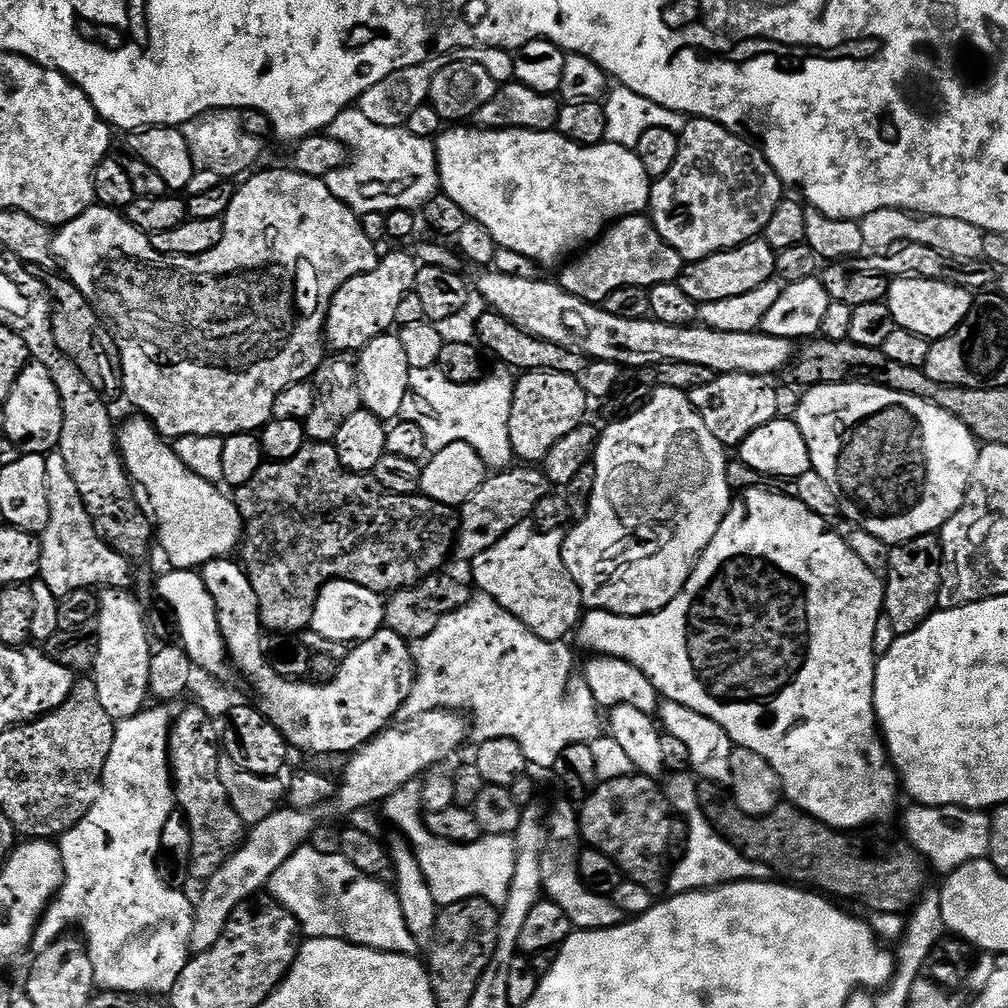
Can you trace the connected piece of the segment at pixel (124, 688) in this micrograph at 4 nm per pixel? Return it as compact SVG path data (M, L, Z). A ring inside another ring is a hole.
M104 590L99 593L100 615L98 625L98 654L94 679L98 686L98 699L106 714L114 721L125 720L144 711L150 700L150 662L154 651L145 613L140 604L124 590Z

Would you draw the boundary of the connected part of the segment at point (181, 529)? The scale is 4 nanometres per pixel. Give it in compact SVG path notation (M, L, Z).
M146 418L128 420L118 432L120 454L124 457L124 466L128 475L137 485L144 487L148 495L147 507L150 509L151 519L154 521L154 536L158 541L158 548L168 555L168 560L176 570L199 570L212 560L222 560L233 555L232 551L239 549L242 544L243 521L240 511L236 509L236 501L231 495L223 496L217 485L209 480L198 478L178 458L175 447L165 440L154 425Z

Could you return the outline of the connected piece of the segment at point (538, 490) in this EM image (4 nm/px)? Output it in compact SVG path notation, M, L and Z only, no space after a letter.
M512 466L507 470L500 470L489 475L484 484L478 486L478 490L474 490L471 498L466 503L461 504L458 509L458 531L454 545L455 555L457 557L460 555L464 562L471 562L474 558L478 558L478 554L490 550L490 546L497 544L507 532L514 530L518 524L525 523L531 517L535 507L538 506L538 502L549 494L549 482L544 477L543 471L536 466Z

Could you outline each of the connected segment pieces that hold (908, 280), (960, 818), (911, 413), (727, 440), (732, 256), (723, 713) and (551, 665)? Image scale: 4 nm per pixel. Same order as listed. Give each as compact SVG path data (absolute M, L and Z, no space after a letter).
M921 276L896 278L889 283L886 303L897 328L922 334L929 342L949 336L970 314L973 293L967 288L959 288L946 280L927 280Z
M915 805L904 816L904 832L908 835L906 840L910 847L940 874L983 860L992 850L992 817L984 810Z
M849 382L846 384L813 384L800 397L800 405L795 416L795 422L802 430L802 438L806 438L806 446L810 450L812 471L817 472L830 490L834 490L834 498L838 498L840 516L849 520L849 525L874 534L874 538L882 538L889 546L905 544L919 536L930 536L939 533L947 524L948 519L964 504L964 496L968 492L968 483L974 474L974 466L978 462L981 445L972 431L963 422L946 414L938 406L930 402L922 402L922 398L914 398L910 394L898 394L898 390L883 388L877 384L861 384Z
M726 372L713 375L712 380L706 382L706 386L698 386L689 392L688 401L720 444L738 446L747 436L754 434L758 426L766 426L766 422L777 419L776 387L777 385L766 376Z
M763 238L748 240L736 248L727 248L724 252L715 252L701 260L685 263L678 282L698 305L722 302L722 298L738 298L738 294L758 290L762 282L776 276L776 254Z
M760 486L748 488L741 491L733 499L730 510L722 522L722 526L718 526L718 534L714 534L710 546L706 546L706 550L701 554L700 561L694 566L694 570L690 574L686 586L669 604L662 610L652 612L649 616L619 616L613 612L603 612L597 608L585 611L578 625L580 644L588 651L588 654L613 656L616 660L625 660L633 664L638 670L642 670L642 674L646 678L650 678L650 682L665 701L681 704L698 714L702 714L706 718L710 718L714 722L718 722L718 726L722 726L722 730L726 730L726 734L731 738L735 747L754 750L754 754L762 754L762 758L766 758L766 762L770 762L770 766L774 766L774 774L778 774L778 778L783 782L787 799L795 804L802 812L807 812L813 819L820 820L823 824L829 824L829 826L837 830L864 830L867 829L864 827L871 820L884 820L887 818L888 812L895 810L896 788L898 792L896 769L893 768L892 761L888 759L888 745L884 743L884 737L876 719L876 707L874 706L874 682L876 681L876 661L878 659L874 650L874 630L878 626L878 622L884 611L884 580L876 576L874 570L870 570L859 560L858 554L854 554L854 550L850 550L847 539L843 535L839 536L838 533L831 532L828 529L831 528L829 521L823 520L818 514L814 514L814 510L807 508L801 500L796 499L795 495L788 494L788 496L783 496L780 492L763 492L761 488Z
M483 594L473 595L466 606L451 612L446 618L442 618L442 622L438 622L438 626L434 626L434 630L430 630L430 634L426 634L426 638L415 641L411 645L412 663L416 666L416 681L412 684L406 702L400 707L399 719L405 722L418 718L419 715L426 714L428 711L440 709L459 710L464 714L472 712L470 728L473 733L476 731L475 739L477 741L489 740L490 738L514 738L514 742L518 742L518 746L522 746L522 754L526 754L528 763L533 769L555 769L558 754L562 754L562 750L566 750L566 746L591 744L592 741L602 736L602 712L596 707L590 690L583 686L577 686L573 692L568 692L568 683L572 680L572 652L566 645L564 640L551 641L538 638L538 634L534 634L525 624L518 622L518 618L514 618L514 614L510 614L505 608L498 606L498 602L494 602L494 598Z

